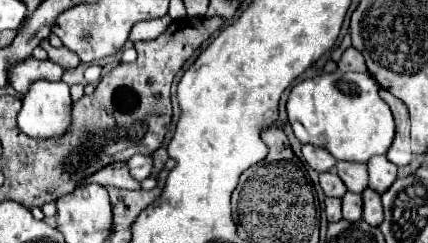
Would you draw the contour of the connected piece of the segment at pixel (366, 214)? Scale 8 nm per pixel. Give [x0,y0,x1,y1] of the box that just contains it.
[363,189,383,227]

